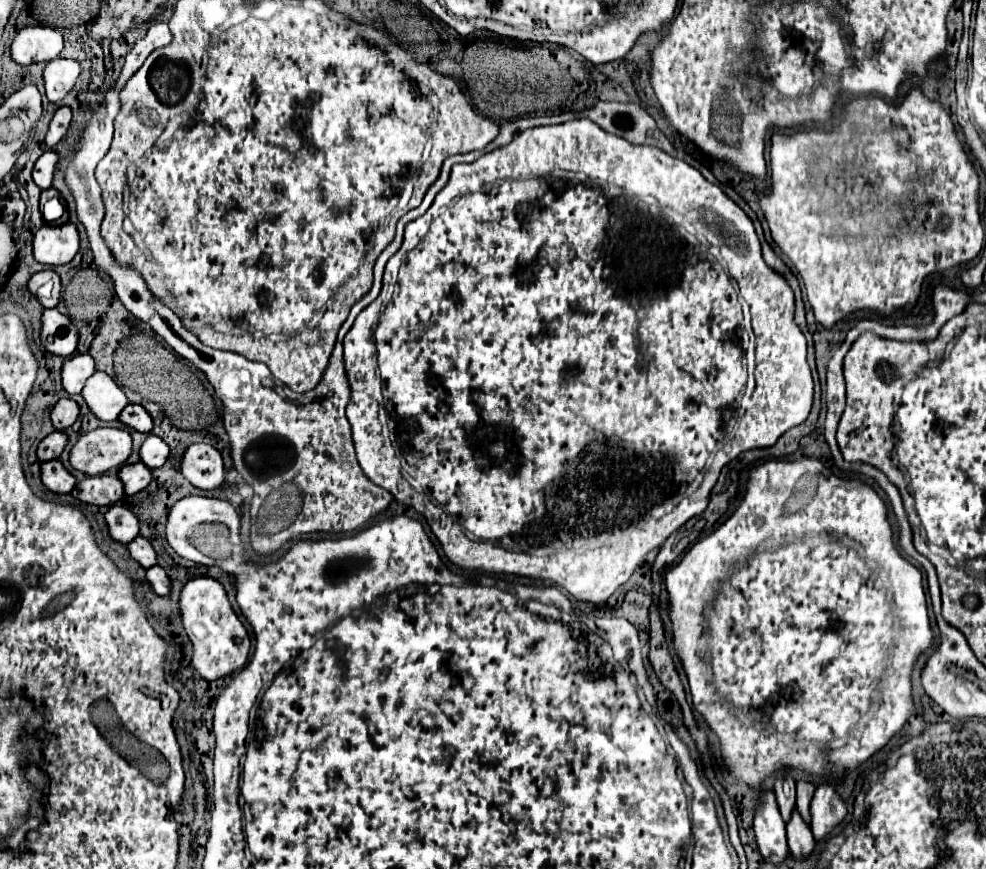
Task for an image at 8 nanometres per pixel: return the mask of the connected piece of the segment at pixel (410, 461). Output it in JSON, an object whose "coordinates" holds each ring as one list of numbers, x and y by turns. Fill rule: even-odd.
{"coordinates":[[572,120,572,122,564,122,564,124,556,124,556,126,538,126,538,128,530,128,530,130,526,130,526,132,522,132,522,134,518,134,518,136,516,136,516,138,514,138,514,140,512,140,512,142,510,142,510,144,508,144,508,146,502,146,502,148,496,148,496,150,492,150,492,152,488,152,488,154,484,154,484,156,482,156,482,158,478,158,478,160,476,160,476,162,472,162,472,164,456,164,456,166,454,166,454,168,452,168,452,172,450,172,450,180,448,180,448,184,446,184,446,186,444,186,444,188,442,188,442,190,441,190,441,191,440,191,440,192,439,192,439,193,438,193,438,194,437,194,437,196,436,196,436,198,435,198,435,199,434,199,434,202,433,202,433,204,432,204,432,205,431,205,431,207,430,207,430,208,429,208,429,209,428,209,428,212,426,212,426,213,425,213,425,214,424,214,424,215,423,215,423,216,421,216,421,217,419,217,419,218,418,218,418,219,416,219,416,220,415,220,415,221,412,221,412,222,410,222,410,223,408,223,408,224,407,224,407,226,406,226,406,227,405,227,405,232,404,232,404,240,403,240,403,243,402,243,402,246,401,246,401,248,400,248,400,249,399,249,399,251,398,251,398,252,397,252,397,253,396,253,396,254,395,254,395,255,394,255,394,256,392,256,392,257,391,257,391,258,390,258,390,259,389,259,389,260,388,260,388,262,387,262,387,264,386,264,386,266,385,266,385,270,384,270,384,274,383,274,383,286,382,286,382,291,381,291,381,293,380,293,380,295,379,295,379,296,378,296,378,297,377,297,377,299,376,299,376,300,382,300,382,310,380,310,380,312,378,312,378,314,376,314,376,322,374,322,374,324,372,324,372,320,364,320,364,316,360,316,360,314,359,314,359,315,358,315,358,316,357,316,357,318,356,318,356,322,354,322,354,326,352,326,352,328,350,328,350,332,348,332,348,334,346,334,346,338,344,338,344,368,346,368,346,378,348,378,348,384,350,384,350,402,348,402,348,406,346,406,346,416,348,416,348,422,350,422,350,424,352,424,352,436,354,436,354,446,356,446,356,454,358,454,358,462,360,462,360,466,362,466,362,470,364,470,364,474,366,474,366,476,368,476,368,478,370,478,370,480,372,480,372,482,374,482,374,484,376,484,376,486,382,486,382,488,386,488,386,490,388,490,388,492,392,492,392,496,394,496,394,498,396,498,396,500,398,500,398,502,402,502,402,504,406,504,406,506,412,506,412,508,414,508,414,510,418,510,418,512,420,512,420,514,422,514,422,516,424,516,424,518,426,518,426,522,428,522,428,526,430,526,430,530,432,530,432,532,434,532,434,536,436,536,436,538,438,538,438,540,440,540,440,544,442,544,442,548,444,548,444,552,446,552,446,557,447,557,447,559,448,559,448,560,450,560,450,562,452,562,452,564,456,564,456,566,460,566,460,568,464,568,464,570,476,570,476,571,479,571,479,572,481,572,481,571,482,571,482,572,483,572,483,573,487,573,487,574,489,574,489,573,490,573,490,574,506,574,506,575,513,575,513,574,514,574,514,576,526,576,526,578,534,578,534,580,552,580,552,584,558,584,558,586,560,586,560,588,564,588,564,590,568,590,568,592,570,592,570,594,572,594,572,596,574,596,574,598,576,598,576,600,582,600,582,602,592,602,592,604,602,604,602,602,606,602,606,600,608,600,608,598,610,598,610,596,612,596,612,594,614,594,614,590,616,590,616,588,618,588,618,586,622,586,622,584,624,584,624,582,626,582,626,580,628,580,628,578,630,578,630,576,632,576,632,572,634,572,634,570,636,570,636,568,638,568,638,566,640,566,640,560,642,560,642,556,646,556,646,554,648,554,648,552,652,552,652,550,654,550,654,548,660,548,660,546,662,546,662,544,664,544,664,542,666,542,666,538,668,538,668,536,670,536,670,534,672,534,672,532,676,532,676,530,678,530,678,528,682,528,682,526,684,526,684,524,686,524,686,520,690,520,690,518,692,518,692,516,696,516,696,514,700,514,700,512,704,512,704,510,706,510,706,506,708,506,708,496,710,496,710,490,712,490,712,486,714,486,714,484,716,484,716,480,718,480,718,474,720,474,720,470,722,470,722,466,726,466,726,464,728,464,728,462,730,462,730,460,734,460,734,458,736,458,736,456,738,456,738,454,740,454,740,452,744,452,744,450,752,450,752,448,766,448,766,446,774,446,774,444,776,444,776,440,778,440,778,438,780,438,780,436,782,436,782,434,784,434,784,432,788,432,788,430,790,430,790,428,794,428,794,426,798,426,798,424,802,424,802,422,804,422,804,420,806,420,806,418,808,418,808,414,810,414,810,408,812,408,812,396,814,396,814,384,812,384,812,374,810,374,810,366,808,366,808,362,806,362,806,338,804,338,804,334,802,334,802,332,800,332,800,328,798,328,798,326,796,326,796,322,794,322,794,294,792,294,792,290,790,290,790,286,788,286,788,282,786,282,786,280,784,280,784,278,782,278,782,276,780,276,780,274,776,274,776,272,774,272,774,270,770,270,770,268,768,268,768,266,766,266,766,264,764,264,764,260,762,260,762,252,760,252,760,242,758,242,758,236,756,236,756,232,754,232,754,224,752,224,752,220,750,220,750,218,748,218,748,216,746,216,746,214,744,214,744,210,742,210,742,208,740,208,740,206,736,206,736,204,734,204,734,202,732,202,732,200,730,200,730,198,728,198,728,196,726,196,726,194,724,194,724,192,722,192,722,190,720,190,720,188,718,188,718,186,716,186,716,184,710,184,710,182,708,182,708,180,706,180,706,178,704,178,704,176,702,176,702,174,700,174,700,172,698,172,698,170,696,170,696,168,692,168,692,166,690,166,690,164,686,164,686,162,684,162,684,160,678,160,678,158,674,158,674,156,670,156,670,154,666,154,666,152,664,152,664,150,660,150,660,148,656,148,656,146,636,146,636,144,630,144,630,142,628,142,628,140,624,140,624,138,618,138,618,136,616,136,616,134,608,134,608,132,604,132,604,130,602,130,602,128,600,128,600,126,598,126,598,124,594,124,594,122,590,122,590,120],[397,276,398,276,398,286,396,286,396,290,394,290,394,294,392,294,392,300,390,300,390,302,388,302,388,306,386,306,386,310,384,310,384,312,382,312,382,310,383,310,383,306,384,306,384,303,385,303,385,301,386,301,386,300,387,300,387,298,388,298,388,297,387,297,387,295,389,295,389,292,390,292,390,291,389,291,389,289,387,289,387,291,386,291,386,288,393,288,393,286,394,286,394,285,395,285,395,284,396,284,396,283,397,283],[644,296,646,296,646,298,652,298,652,296,656,296,656,304,654,304,654,306,652,306,652,310,650,310,650,312,648,312,648,314,646,314,646,318,644,318,644,310,646,310,646,308,644,308,644,304,646,304,646,302,642,302,642,298,644,298],[377,322,378,322,378,326,376,326,376,344,375,344,375,343,374,343,374,341,373,341,373,340,372,340,372,334,373,334,373,326,374,326,374,325,376,325,376,324,377,324],[376,350,378,350,378,358,380,358,380,360,378,360,378,366,380,366,380,376,382,376,382,389,381,389,381,385,380,385,380,384,378,384,378,382,376,382,376,371,377,371,377,367,378,367,378,366,377,366,377,358,376,358],[464,530,468,530,468,532,472,532,472,534,474,534,474,536,476,536,476,538,478,538,478,540,470,540,470,538,468,538,468,536,466,536,466,534,464,534],[512,546,520,546,520,548,528,548,528,546,530,546,530,547,529,547,529,549,528,549,528,550,527,550,527,551,519,551,519,552,514,552,514,550,510,550,510,549,508,549,508,548,512,548]]}

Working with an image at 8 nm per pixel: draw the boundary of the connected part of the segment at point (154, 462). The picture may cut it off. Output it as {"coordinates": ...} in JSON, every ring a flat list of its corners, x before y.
{"coordinates":[[148,434,148,438,140,446,140,462,146,464,148,468,160,468,166,462,168,452,170,450,162,438]]}

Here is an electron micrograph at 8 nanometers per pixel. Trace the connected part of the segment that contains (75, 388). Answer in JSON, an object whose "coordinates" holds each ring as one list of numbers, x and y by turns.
{"coordinates":[[76,354,64,360,62,366,62,386,68,394,80,394,84,388,84,382,94,374,96,364,88,354]]}

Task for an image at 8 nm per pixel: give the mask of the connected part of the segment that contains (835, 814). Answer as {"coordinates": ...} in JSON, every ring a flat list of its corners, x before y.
{"coordinates":[[822,784,816,788,810,812,812,812,810,828,812,828,816,842,824,840,824,836,830,834,834,830,834,826,838,826,848,814,836,788,832,788,830,784]]}

